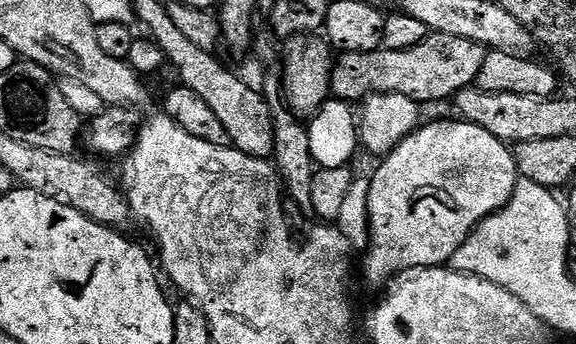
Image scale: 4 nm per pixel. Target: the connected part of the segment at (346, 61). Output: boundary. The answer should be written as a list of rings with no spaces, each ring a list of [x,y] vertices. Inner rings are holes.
[[[436,33],[416,44],[416,48],[339,53],[330,71],[330,93],[351,104],[361,103],[372,94],[403,94],[419,104],[442,102],[445,98],[447,101],[477,83],[487,53],[486,47],[472,40]]]

